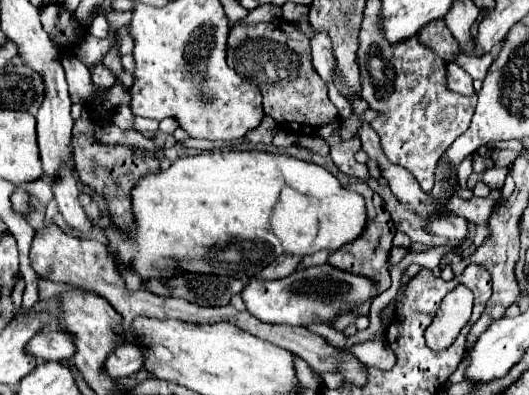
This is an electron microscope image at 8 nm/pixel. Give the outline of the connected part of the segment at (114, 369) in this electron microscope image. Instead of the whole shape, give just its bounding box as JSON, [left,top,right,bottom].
[103,343,143,379]

